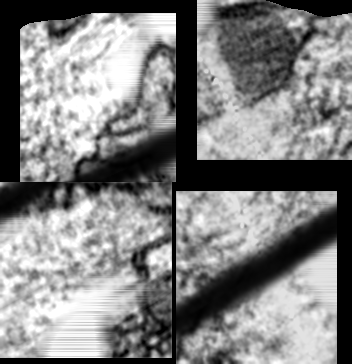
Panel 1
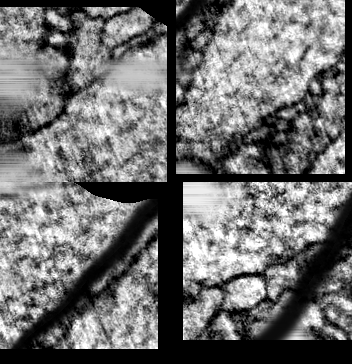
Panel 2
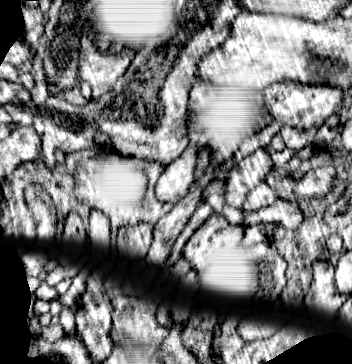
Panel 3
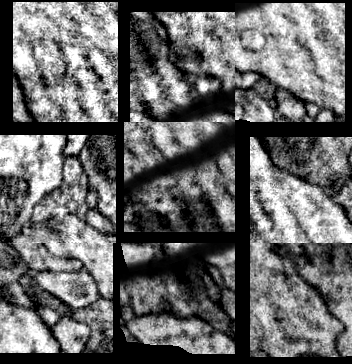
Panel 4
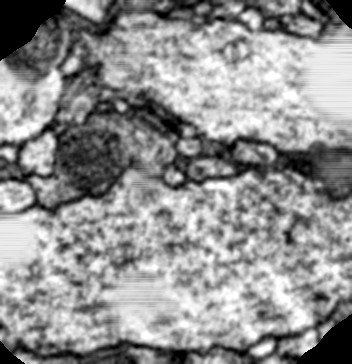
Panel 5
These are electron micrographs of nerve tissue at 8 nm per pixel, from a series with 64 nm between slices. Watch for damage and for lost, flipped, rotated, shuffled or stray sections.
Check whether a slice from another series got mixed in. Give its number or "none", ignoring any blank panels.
3

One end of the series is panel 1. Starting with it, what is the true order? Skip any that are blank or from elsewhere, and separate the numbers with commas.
1, 4, 5, 2

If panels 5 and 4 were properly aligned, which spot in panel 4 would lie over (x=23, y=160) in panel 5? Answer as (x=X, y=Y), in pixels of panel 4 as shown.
(x=61, y=322)

